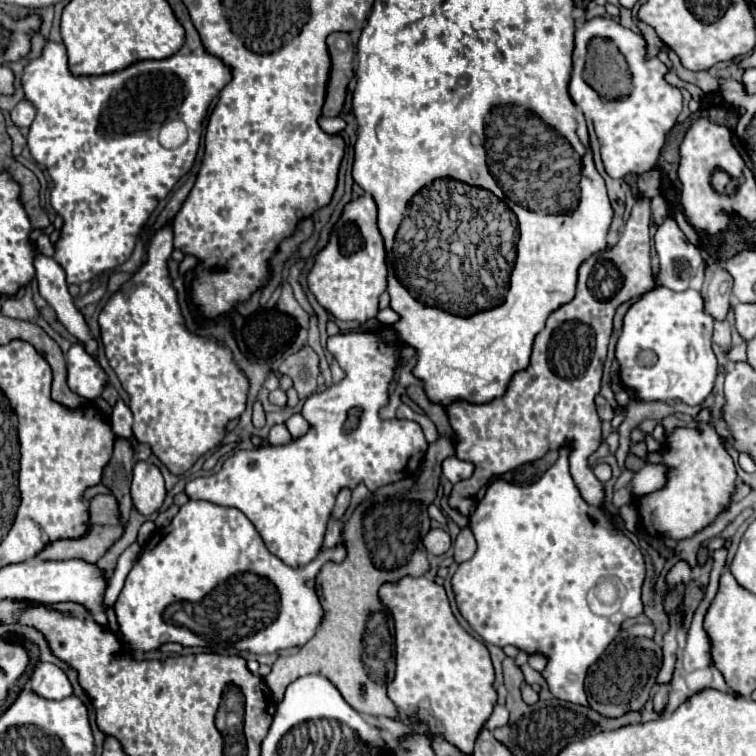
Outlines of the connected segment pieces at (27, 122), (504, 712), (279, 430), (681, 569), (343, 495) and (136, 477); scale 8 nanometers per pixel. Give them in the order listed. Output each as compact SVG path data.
M21 100L13 110L11 110L11 120L13 120L13 124L17 126L17 128L23 128L23 126L31 126L31 122L33 122L33 118L35 118L35 108L33 108L33 104L29 104L27 100Z
M495 706L495 710L493 710L493 714L491 714L491 718L485 722L485 728L487 730L495 730L495 728L499 728L499 726L505 726L507 724L507 718L509 718L509 710L505 708L505 706Z
M275 424L275 426L269 430L267 440L269 440L269 444L273 444L273 446L281 446L281 444L291 442L293 438L291 438L291 434L289 434L289 430L287 430L285 424Z
M679 562L669 574L667 574L667 582L671 586L677 586L677 584L683 584L683 582L689 582L691 580L691 570L685 562Z
M343 488L339 494L337 494L337 504L335 504L335 510L333 510L333 516L335 518L341 518L349 506L349 500L351 500L351 490L349 488Z
M139 460L133 468L133 484L131 484L131 498L135 508L149 516L157 512L167 496L165 480L155 464Z

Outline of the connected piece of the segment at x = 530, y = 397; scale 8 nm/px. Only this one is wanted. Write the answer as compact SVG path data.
M641 198L631 210L629 220L625 222L623 234L619 242L607 250L607 254L595 254L587 262L581 264L579 268L579 284L577 284L577 294L575 298L555 310L545 328L537 334L533 354L531 354L531 364L527 370L521 370L513 376L507 392L503 398L497 398L489 404L469 404L469 402L455 402L445 408L449 422L453 430L457 432L457 458L467 460L475 464L475 474L469 480L461 480L459 484L453 486L449 504L457 508L463 516L471 516L475 510L475 500L469 496L475 496L481 486L487 486L493 478L503 476L509 470L515 470L521 464L533 462L543 458L549 450L555 450L563 446L565 442L573 444L571 452L571 476L575 484L579 486L583 498L589 504L599 506L603 502L603 484L595 478L593 470L589 468L589 456L599 448L603 442L601 434L601 420L595 410L593 398L599 394L599 384L601 384L601 372L603 372L603 362L607 356L607 346L609 338L613 332L613 316L615 310L631 300L637 294L645 294L655 286L653 276L651 276L651 234L649 234L649 220L651 220L651 210L649 210L649 200Z

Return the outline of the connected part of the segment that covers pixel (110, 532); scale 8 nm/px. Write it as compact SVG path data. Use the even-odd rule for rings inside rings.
M103 494L103 496L95 496L89 502L89 512L91 512L91 520L89 520L89 534L77 540L57 540L53 544L49 544L37 558L41 560L71 560L71 558L81 558L85 562L97 562L125 532L123 522L119 522L119 504L117 498L113 494Z

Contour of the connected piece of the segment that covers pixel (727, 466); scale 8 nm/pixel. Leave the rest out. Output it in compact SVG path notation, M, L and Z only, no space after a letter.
M701 410L695 418L701 430L677 428L667 438L667 450L663 454L649 454L649 462L667 464L669 480L663 490L653 492L639 502L639 530L647 534L665 534L669 538L691 538L695 532L711 524L731 500L735 490L735 464L723 448L723 440L717 436L715 428L707 422L709 410Z

